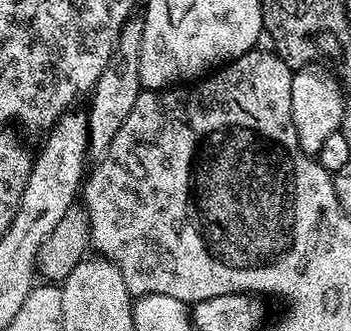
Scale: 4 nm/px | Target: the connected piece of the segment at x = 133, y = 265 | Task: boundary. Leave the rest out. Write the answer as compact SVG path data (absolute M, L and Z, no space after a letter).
M252 51L240 58L223 64L221 68L199 79L193 86L175 86L165 90L142 90L135 105L129 111L123 124L106 147L106 153L89 169L80 189L80 204L84 209L88 225L89 243L101 259L118 268L123 276L124 286L131 297L164 294L168 298L197 302L212 300L220 295L250 292L250 284L262 284L262 256L270 252L282 252L270 236L278 228L290 228L294 236L310 236L310 224L318 216L318 208L330 204L330 188L334 185L331 173L318 165L315 157L300 148L298 127L292 118L292 78L294 72L278 57L278 53Z

